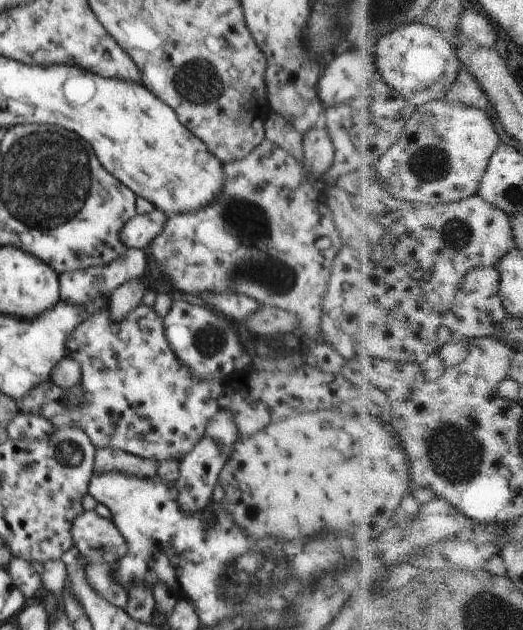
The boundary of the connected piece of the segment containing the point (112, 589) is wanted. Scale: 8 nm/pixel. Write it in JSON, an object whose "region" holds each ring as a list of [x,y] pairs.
{"region":[[[114,562],[86,564],[85,580],[88,581],[88,585],[108,601],[108,603],[124,610],[128,601],[128,593],[121,588],[118,582],[115,582],[111,578],[114,565]]]}

